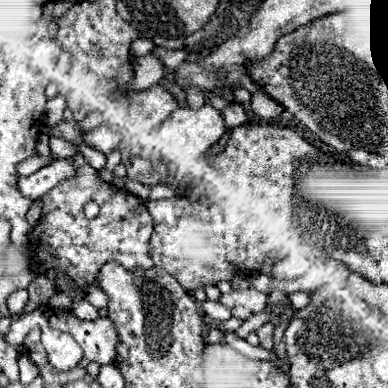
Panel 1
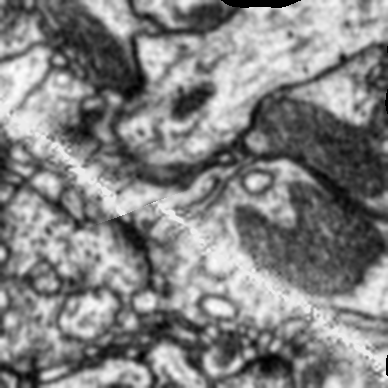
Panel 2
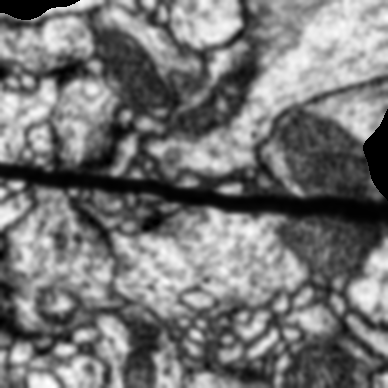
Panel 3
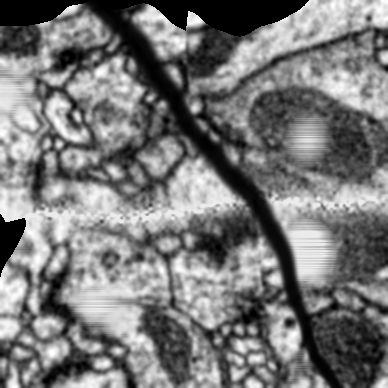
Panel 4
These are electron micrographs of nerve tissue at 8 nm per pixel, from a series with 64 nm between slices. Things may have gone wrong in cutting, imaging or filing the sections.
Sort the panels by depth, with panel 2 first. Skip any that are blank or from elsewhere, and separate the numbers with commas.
2, 3, 1, 4

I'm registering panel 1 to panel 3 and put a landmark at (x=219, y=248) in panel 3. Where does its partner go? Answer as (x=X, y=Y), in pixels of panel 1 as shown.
(x=235, y=219)

